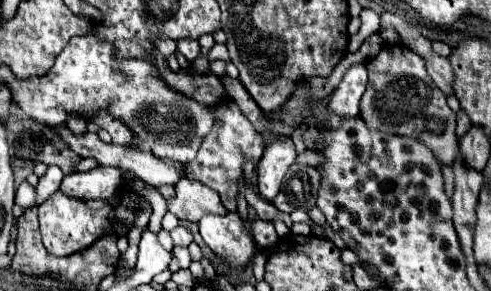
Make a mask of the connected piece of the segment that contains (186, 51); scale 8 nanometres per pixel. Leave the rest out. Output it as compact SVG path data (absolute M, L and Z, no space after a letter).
M184 38L182 42L176 42L176 46L178 46L178 52L184 54L190 62L194 62L196 56L200 54L200 46L198 46L196 40L186 40L186 38Z

